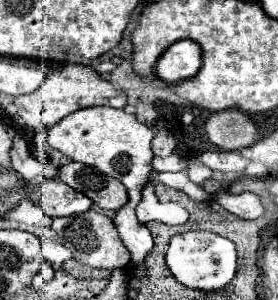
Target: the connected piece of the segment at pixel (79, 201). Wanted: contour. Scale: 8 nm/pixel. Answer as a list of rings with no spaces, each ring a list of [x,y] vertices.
[[[47,180],[39,184],[37,192],[41,192],[39,206],[51,218],[85,212],[93,204],[85,194],[73,192],[73,188],[69,188],[67,184],[61,184],[59,180]]]

